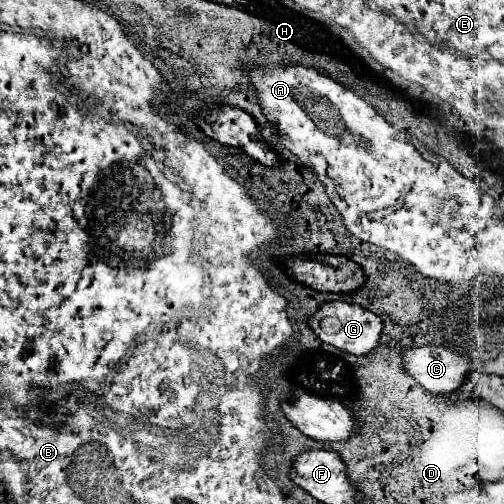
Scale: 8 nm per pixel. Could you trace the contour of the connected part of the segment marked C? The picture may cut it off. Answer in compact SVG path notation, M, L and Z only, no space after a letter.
M422 345L402 353L402 369L430 393L452 393L470 371L470 361L444 347Z

